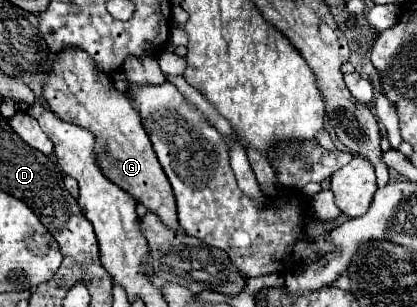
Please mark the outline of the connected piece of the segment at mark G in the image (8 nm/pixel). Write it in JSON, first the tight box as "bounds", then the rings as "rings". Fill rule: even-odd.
{"bounds":[43,49,183,231],"rings":[[[75,49],[61,51],[57,55],[57,61],[53,63],[53,75],[45,83],[43,97],[57,117],[75,123],[95,135],[97,163],[115,185],[131,193],[149,211],[157,213],[167,227],[183,231],[177,223],[175,197],[171,185],[159,161],[155,159],[155,151],[151,147],[149,135],[141,125],[139,113],[133,109],[127,95],[119,93],[113,87],[113,79],[109,79],[95,67],[93,59],[87,57],[87,53]]]}

